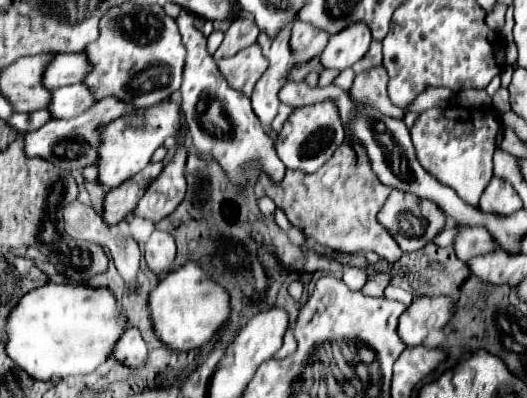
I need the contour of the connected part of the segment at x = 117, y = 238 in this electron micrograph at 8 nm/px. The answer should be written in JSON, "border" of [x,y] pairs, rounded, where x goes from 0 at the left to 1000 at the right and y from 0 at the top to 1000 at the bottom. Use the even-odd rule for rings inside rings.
{"border":[[[140,505],[133,515],[121,520],[121,575],[125,585],[137,595],[137,601],[163,601],[163,606],[175,606],[175,611],[186,611],[194,621],[205,621],[209,626],[209,641],[216,651],[216,666],[224,676],[224,686],[231,691],[239,721],[247,731],[258,731],[262,726],[262,686],[266,686],[266,621],[262,611],[254,606],[250,585],[247,585],[247,570],[243,570],[243,555],[228,555],[220,565],[205,565],[175,520],[167,515],[156,515],[152,505]]]}

